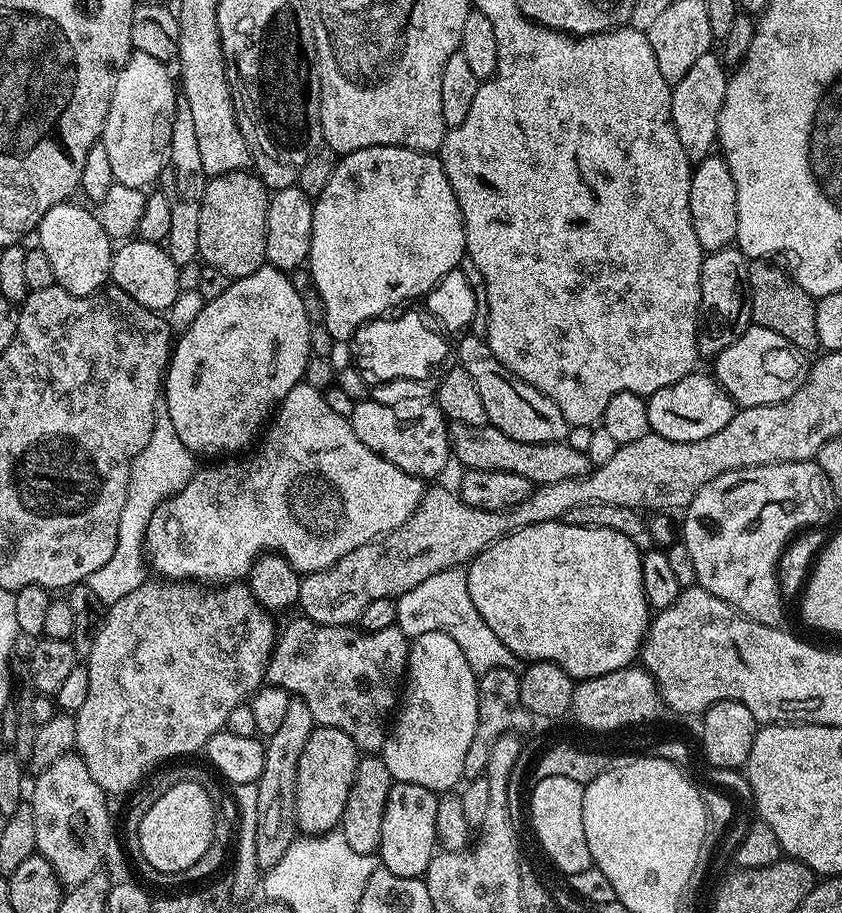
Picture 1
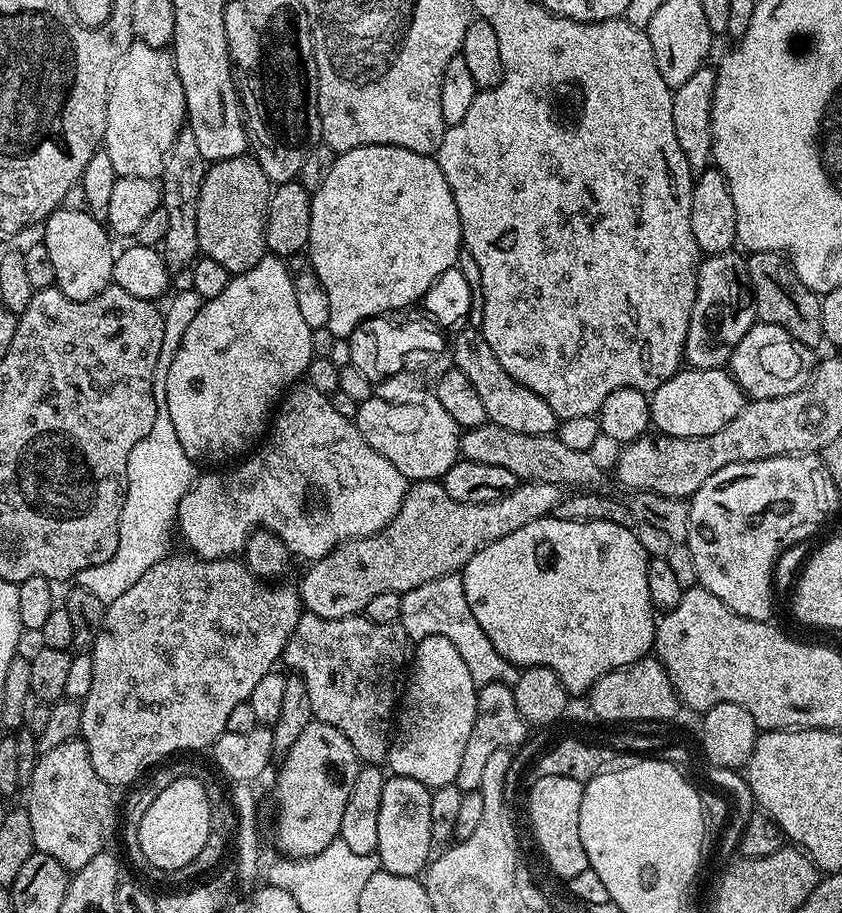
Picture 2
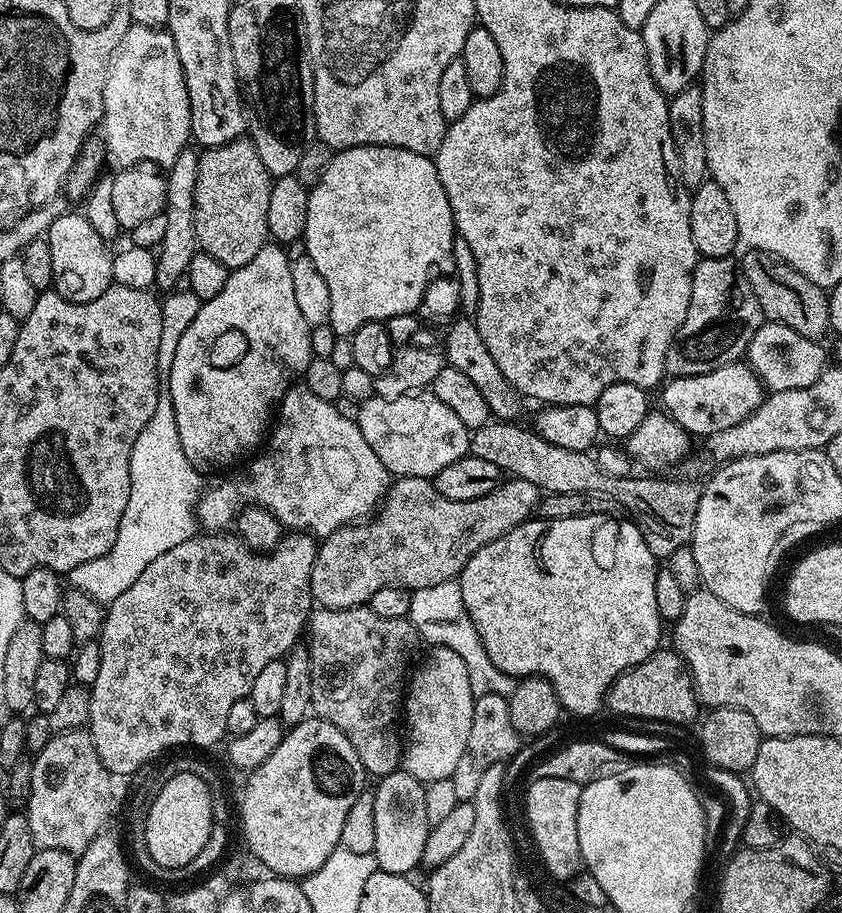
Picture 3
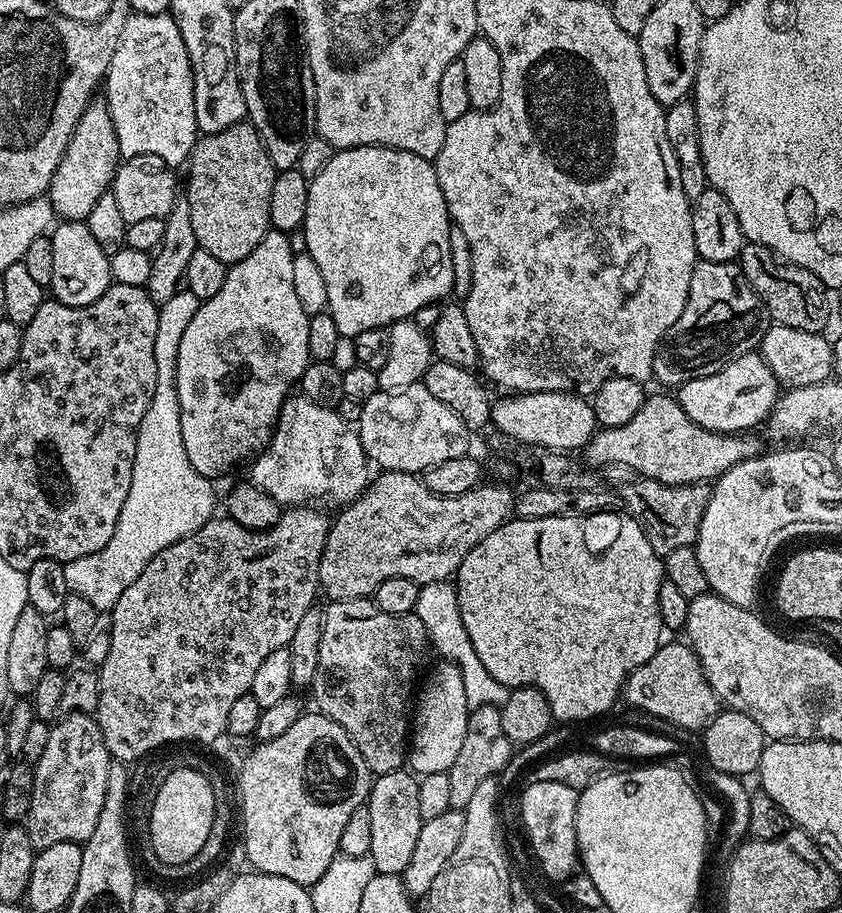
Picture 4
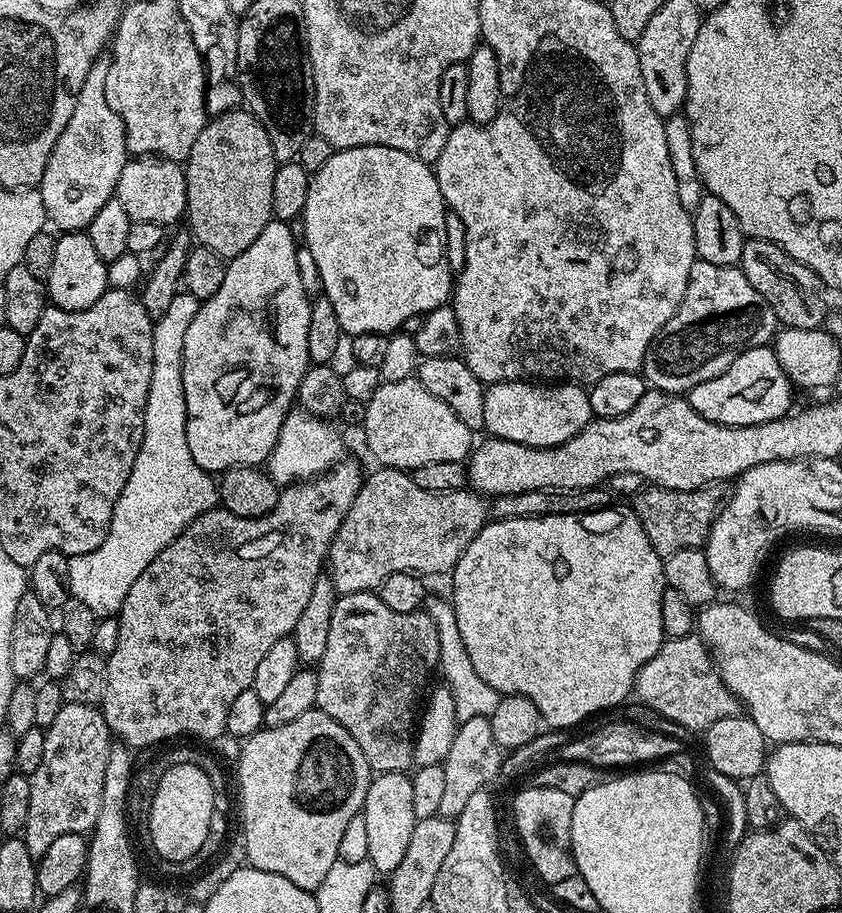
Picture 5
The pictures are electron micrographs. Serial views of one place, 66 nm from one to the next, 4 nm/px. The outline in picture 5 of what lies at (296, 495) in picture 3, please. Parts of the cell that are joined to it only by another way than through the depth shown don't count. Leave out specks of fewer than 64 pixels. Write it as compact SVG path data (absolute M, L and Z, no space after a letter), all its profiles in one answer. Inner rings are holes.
M303 410L289 412L278 430L278 442L266 461L266 471L277 486L287 486L320 476L345 455L343 438L328 424L331 423L327 419L312 416Z

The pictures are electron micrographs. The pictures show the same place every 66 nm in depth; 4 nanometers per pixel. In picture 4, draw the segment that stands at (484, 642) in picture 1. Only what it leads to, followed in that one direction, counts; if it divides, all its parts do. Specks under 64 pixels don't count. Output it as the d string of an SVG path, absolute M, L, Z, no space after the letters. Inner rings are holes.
M439 580L420 585L415 614L418 618L422 618L422 626L426 626L429 645L433 649L437 648L447 663L458 666L462 674L462 686L466 686L466 702L469 709L483 704L499 706L506 702L509 688L502 686L502 682L498 682L498 678L493 678L486 670L486 666L482 666L478 654L474 651L474 645L470 642L470 634L466 634L466 626L462 626L455 583Z

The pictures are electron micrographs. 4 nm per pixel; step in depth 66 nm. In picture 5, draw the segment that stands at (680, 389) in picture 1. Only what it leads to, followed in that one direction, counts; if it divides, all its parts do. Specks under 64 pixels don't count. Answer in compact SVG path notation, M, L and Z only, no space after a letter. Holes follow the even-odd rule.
M765 346L738 354L722 374L706 382L698 382L698 386L687 392L686 398L690 406L710 422L726 426L754 426L789 415L794 408L792 392L794 385L778 362L775 351Z

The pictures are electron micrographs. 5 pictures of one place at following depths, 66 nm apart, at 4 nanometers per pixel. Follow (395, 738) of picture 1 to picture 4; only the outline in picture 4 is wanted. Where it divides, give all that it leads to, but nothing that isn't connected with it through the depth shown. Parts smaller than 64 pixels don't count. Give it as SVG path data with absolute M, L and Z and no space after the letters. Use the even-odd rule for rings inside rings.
M440 662L429 674L424 689L421 692L419 689L418 699L414 704L414 715L410 720L410 743L406 753L407 767L413 773L425 776L447 772L450 766L454 766L454 758L458 758L462 738L466 738L469 711L466 686L462 686L462 674L458 666Z

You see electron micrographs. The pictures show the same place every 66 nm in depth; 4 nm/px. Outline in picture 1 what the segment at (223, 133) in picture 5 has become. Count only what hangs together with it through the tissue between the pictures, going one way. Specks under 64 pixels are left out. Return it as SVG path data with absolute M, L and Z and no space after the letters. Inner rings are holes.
M248 170L211 177L204 186L202 214L198 217L199 259L230 278L254 274L254 270L265 267L269 195L259 175Z

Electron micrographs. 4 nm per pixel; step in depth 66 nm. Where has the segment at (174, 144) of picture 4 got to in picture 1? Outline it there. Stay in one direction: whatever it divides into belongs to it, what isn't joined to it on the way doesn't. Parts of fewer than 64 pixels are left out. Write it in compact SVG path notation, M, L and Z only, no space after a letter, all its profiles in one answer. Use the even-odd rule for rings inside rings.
M133 51L116 76L102 142L110 158L110 170L122 186L147 189L159 181L164 171L178 99L178 84L168 68L163 60Z

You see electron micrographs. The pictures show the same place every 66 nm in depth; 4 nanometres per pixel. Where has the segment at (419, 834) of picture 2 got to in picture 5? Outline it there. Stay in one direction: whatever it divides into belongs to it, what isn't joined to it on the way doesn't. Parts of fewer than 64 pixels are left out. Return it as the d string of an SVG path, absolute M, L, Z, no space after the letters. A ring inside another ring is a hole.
M381 772L373 775L366 790L362 815L366 818L368 831L368 861L373 864L377 873L391 874L398 862L402 862L406 846L410 843L410 834L414 834L417 822L411 775L403 772Z

